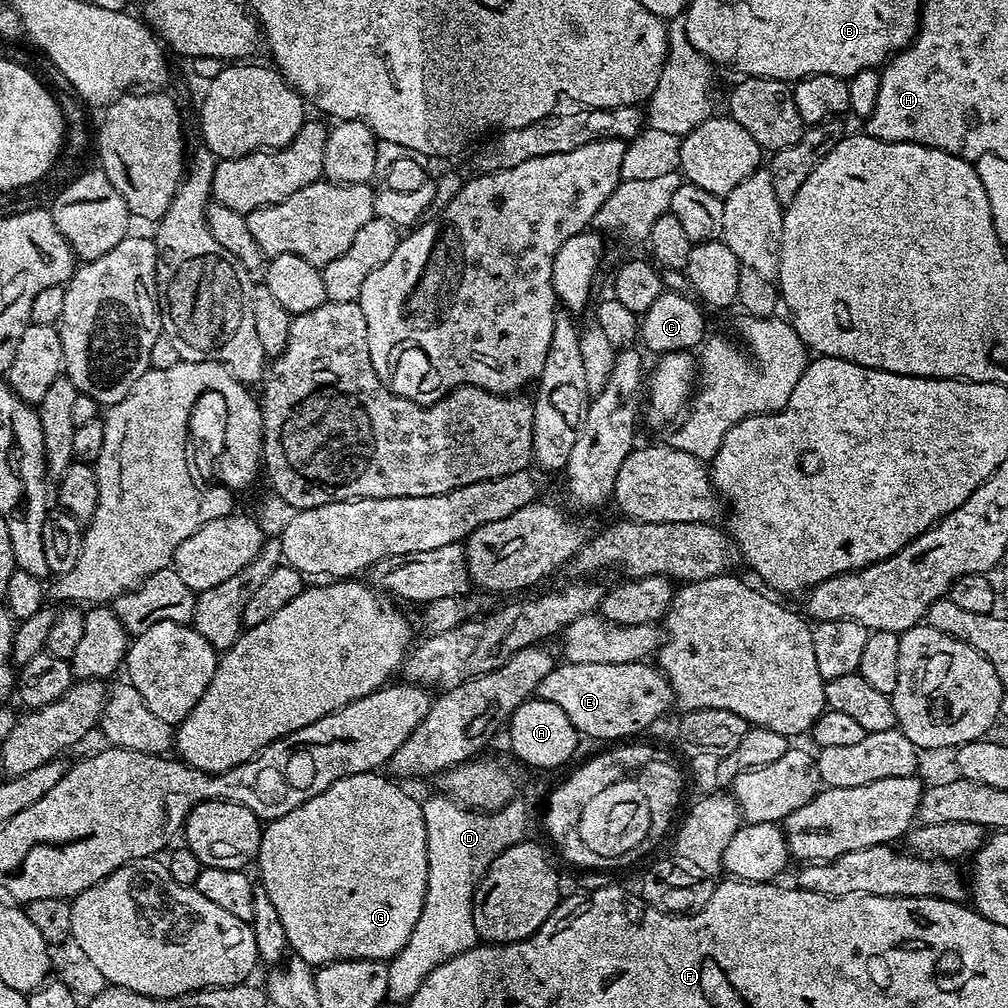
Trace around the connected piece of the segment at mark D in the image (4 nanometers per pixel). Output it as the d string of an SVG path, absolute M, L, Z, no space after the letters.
M439 794L423 801L428 847L428 885L426 902L418 923L410 934L410 942L388 965L388 1000L403 1005L422 986L432 970L444 962L477 947L472 903L480 879L486 874L490 862L519 840L525 839L528 828L528 808L514 798L496 812L473 812L463 808L451 796Z

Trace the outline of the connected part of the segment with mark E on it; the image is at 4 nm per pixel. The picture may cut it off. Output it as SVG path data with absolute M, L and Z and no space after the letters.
M567 662L557 663L556 667L552 668L550 674L546 674L546 678L542 678L542 682L538 682L535 690L535 695L539 699L546 702L554 702L554 706L560 707L561 710L566 710L566 718L570 718L570 722L576 728L577 733L581 737L589 736L592 740L612 740L608 742L624 742L629 738L636 738L639 732L644 732L668 707L673 707L674 697L672 694L672 687L668 685L668 680L664 673L660 671L659 667L653 666L651 663L641 662L638 664L607 664L606 662L574 662L569 664Z

